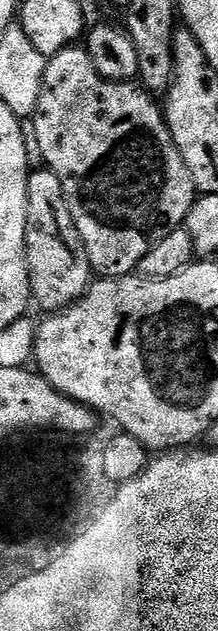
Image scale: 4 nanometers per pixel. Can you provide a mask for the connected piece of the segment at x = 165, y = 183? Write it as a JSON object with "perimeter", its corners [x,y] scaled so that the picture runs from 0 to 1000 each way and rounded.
{"perimeter":[[[339,70],[303,79],[275,79],[239,87],[206,100],[197,114],[197,139],[179,152],[179,165],[161,171],[142,192],[161,197],[161,238],[188,242],[188,250],[220,268],[271,279],[271,292],[289,292],[289,311],[307,317],[307,330],[326,330],[326,342],[344,349],[344,361],[362,361],[362,374],[390,388],[390,398],[408,407],[408,425],[431,436],[463,441],[569,441],[624,429],[638,412],[693,399],[702,388],[748,374],[780,371],[789,365],[844,360],[849,345],[876,336],[885,322],[913,309],[894,292],[876,285],[876,273],[858,273],[858,260],[839,260],[839,247],[821,247],[803,222],[775,208],[775,198],[757,195],[757,182],[743,170],[711,163],[706,151],[642,135],[610,130],[495,130],[472,119],[417,101],[417,89],[385,71]]]}

